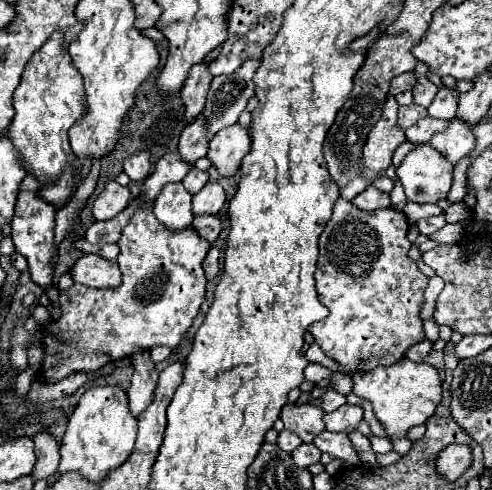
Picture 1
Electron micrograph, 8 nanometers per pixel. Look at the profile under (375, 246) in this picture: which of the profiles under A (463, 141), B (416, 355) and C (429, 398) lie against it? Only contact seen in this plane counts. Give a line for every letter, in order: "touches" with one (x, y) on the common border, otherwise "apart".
A: apart
B: touches (413, 345)
C: touches (378, 366)

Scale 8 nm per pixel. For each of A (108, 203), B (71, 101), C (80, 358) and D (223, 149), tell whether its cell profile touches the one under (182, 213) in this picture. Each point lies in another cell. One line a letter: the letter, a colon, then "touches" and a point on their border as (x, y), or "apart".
A: apart
B: apart
C: touches (164, 223)
D: apart

